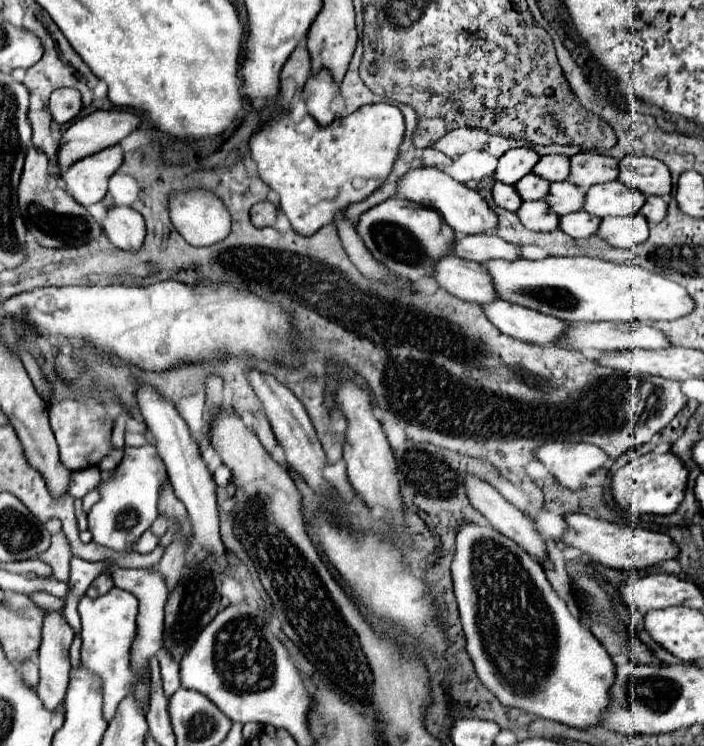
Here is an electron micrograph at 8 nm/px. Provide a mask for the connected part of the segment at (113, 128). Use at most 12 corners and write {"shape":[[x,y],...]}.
{"shape":[[92,112],[60,138],[60,170],[136,130],[132,112]]}

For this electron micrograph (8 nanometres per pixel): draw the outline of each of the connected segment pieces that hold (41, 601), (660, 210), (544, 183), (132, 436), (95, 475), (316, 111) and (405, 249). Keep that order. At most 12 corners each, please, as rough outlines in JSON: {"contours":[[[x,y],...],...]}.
{"contours":[[[48,592],[28,594],[36,606],[46,610],[64,610],[64,600]],[[662,196],[646,198],[642,206],[652,224],[664,220],[668,202]],[[530,172],[516,182],[522,200],[544,200],[550,182]],[[126,432],[126,446],[152,444],[148,432]],[[100,470],[72,472],[68,494],[84,498],[100,484]],[[328,72],[306,82],[304,102],[324,126],[334,120],[330,102],[338,84]],[[398,198],[364,212],[358,234],[410,282],[454,254],[440,212]]]}

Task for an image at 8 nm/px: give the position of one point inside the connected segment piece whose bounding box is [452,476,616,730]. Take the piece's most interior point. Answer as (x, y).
(528, 650)

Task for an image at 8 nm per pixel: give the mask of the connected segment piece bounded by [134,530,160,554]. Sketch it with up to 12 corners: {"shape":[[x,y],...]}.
{"shape":[[148,532],[138,540],[134,550],[148,554],[158,546],[160,538]]}

